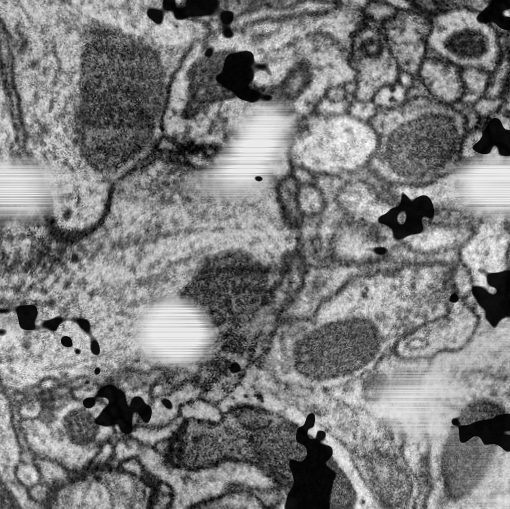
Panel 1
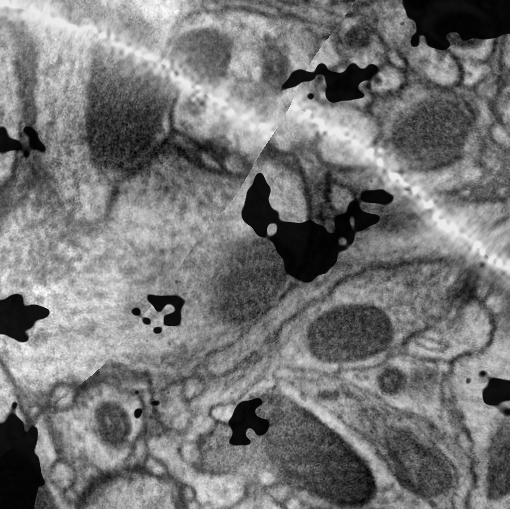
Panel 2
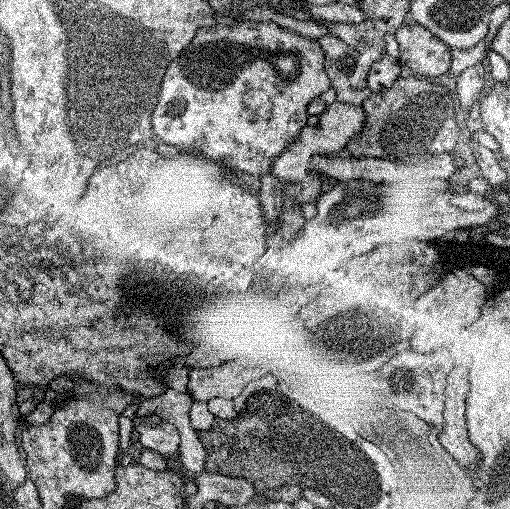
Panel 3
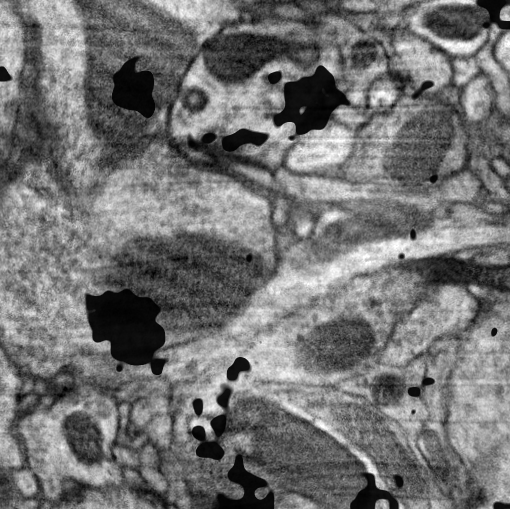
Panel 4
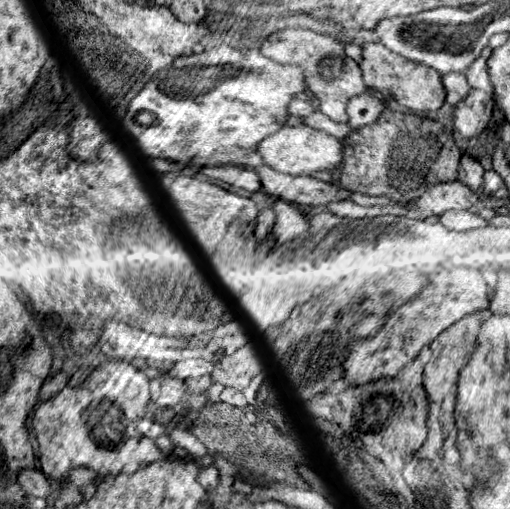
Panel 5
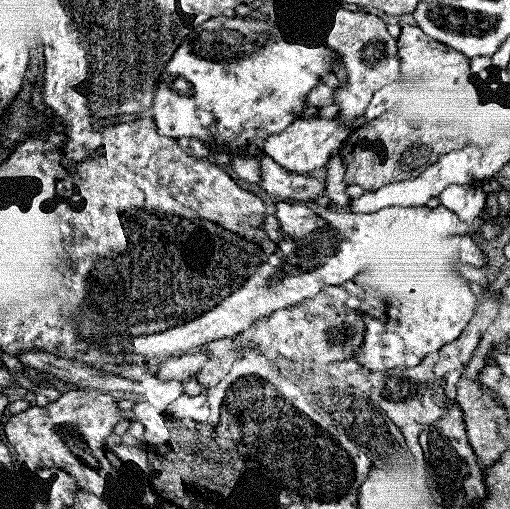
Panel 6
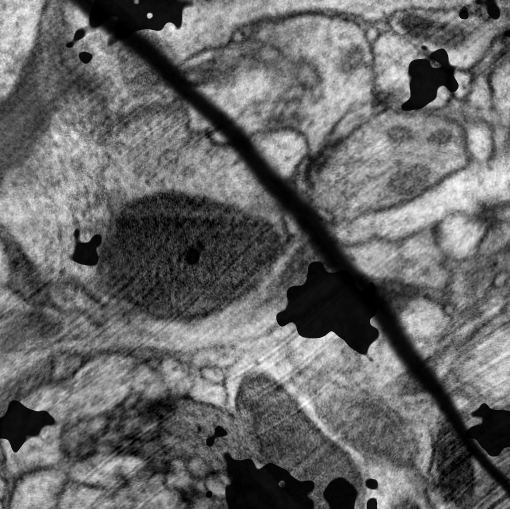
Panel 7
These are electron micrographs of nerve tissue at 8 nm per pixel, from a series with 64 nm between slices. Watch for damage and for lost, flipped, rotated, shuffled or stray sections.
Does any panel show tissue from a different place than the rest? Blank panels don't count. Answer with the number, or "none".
none

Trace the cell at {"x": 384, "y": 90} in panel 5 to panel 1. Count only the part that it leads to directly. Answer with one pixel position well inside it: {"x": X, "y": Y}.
{"x": 443, "y": 80}

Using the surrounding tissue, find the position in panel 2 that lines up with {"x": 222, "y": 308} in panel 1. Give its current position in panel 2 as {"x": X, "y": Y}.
{"x": 258, "y": 297}

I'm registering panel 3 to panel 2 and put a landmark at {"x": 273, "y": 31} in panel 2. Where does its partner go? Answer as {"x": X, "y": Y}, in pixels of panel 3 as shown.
{"x": 288, "y": 40}

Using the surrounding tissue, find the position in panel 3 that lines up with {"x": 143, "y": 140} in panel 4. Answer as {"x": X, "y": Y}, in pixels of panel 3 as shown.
{"x": 127, "y": 145}

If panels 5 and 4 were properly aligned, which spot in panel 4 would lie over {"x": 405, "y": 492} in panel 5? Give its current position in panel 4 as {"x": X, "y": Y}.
{"x": 421, "y": 461}

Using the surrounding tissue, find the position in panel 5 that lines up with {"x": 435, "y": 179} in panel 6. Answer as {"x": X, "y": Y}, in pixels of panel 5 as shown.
{"x": 431, "y": 205}

